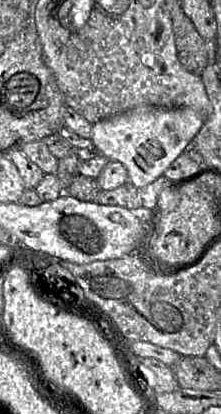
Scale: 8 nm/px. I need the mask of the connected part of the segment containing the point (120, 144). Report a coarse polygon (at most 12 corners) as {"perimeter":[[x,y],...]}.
{"perimeter":[[139,105],[90,140],[141,189],[203,124],[189,107]]}

